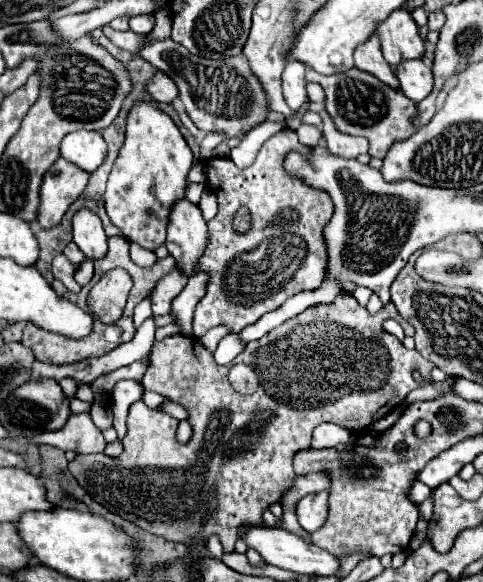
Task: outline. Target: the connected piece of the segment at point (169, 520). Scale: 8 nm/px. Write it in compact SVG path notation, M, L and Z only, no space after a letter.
M341 292L329 306L321 304L307 308L299 316L267 332L263 338L249 342L243 350L255 352L255 370L263 378L259 390L249 396L237 394L231 388L227 380L229 366L217 366L201 340L181 334L167 336L161 340L161 362L171 362L171 400L189 410L189 424L193 426L191 440L187 444L179 444L175 438L177 420L161 410L151 410L143 404L143 400L137 400L129 408L123 454L119 458L109 458L105 454L81 454L69 462L69 472L95 502L145 532L163 536L171 542L187 542L195 534L203 538L217 534L225 552L233 552L239 526L261 524L261 514L271 504L281 502L283 494L293 488L297 478L293 470L293 456L309 448L309 424L281 424L281 412L317 412L317 408L329 408L333 400L341 400L341 396L349 396L349 392L377 392L377 396L381 396L377 420L381 420L419 386L411 376L413 368L421 372L423 380L431 380L429 372L435 364L425 360L417 350L407 350L395 336L383 332L381 324L387 318L403 320L391 302L373 316L345 292Z

